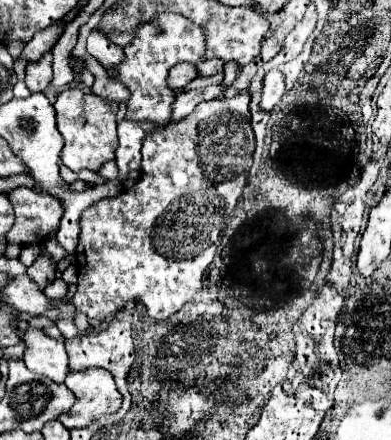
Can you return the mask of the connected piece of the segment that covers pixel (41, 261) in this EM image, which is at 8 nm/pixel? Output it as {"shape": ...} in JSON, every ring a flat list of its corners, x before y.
{"shape":[[43,251,43,253,35,259,35,263,27,269,27,275,29,275,33,281,37,281,37,285,39,285,41,289,45,289,45,287,55,279,55,263,53,263,53,257,51,257,47,251]]}

